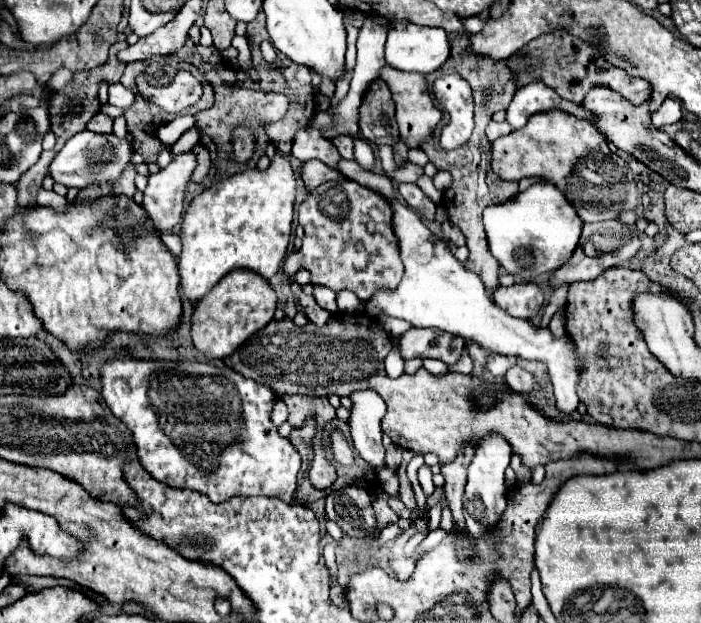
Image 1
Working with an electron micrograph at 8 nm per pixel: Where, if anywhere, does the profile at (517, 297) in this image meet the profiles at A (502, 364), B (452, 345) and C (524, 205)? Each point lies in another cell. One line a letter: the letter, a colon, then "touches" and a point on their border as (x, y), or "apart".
A: apart
B: apart
C: touches (526, 282)

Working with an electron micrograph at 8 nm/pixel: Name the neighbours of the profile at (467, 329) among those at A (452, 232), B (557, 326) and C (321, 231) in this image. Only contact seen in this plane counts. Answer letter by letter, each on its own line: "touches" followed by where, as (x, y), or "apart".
A: touches (448, 242)
B: touches (554, 334)
C: touches (398, 251)

